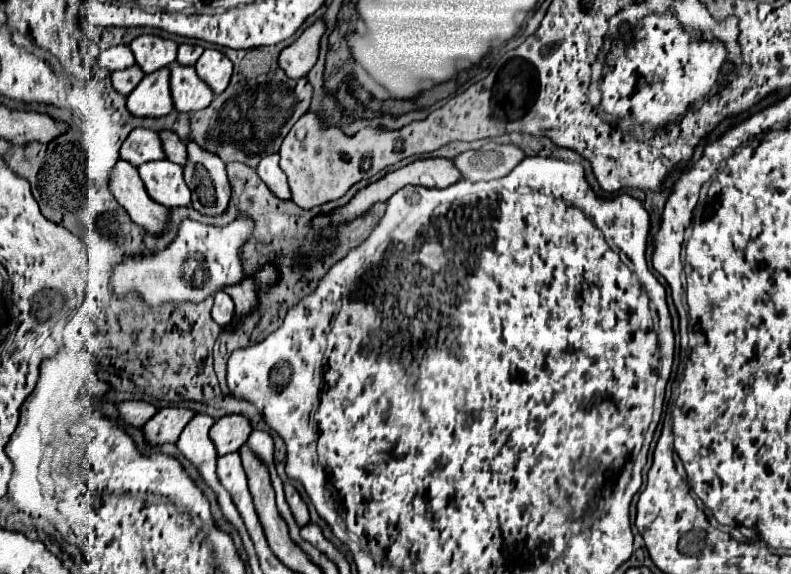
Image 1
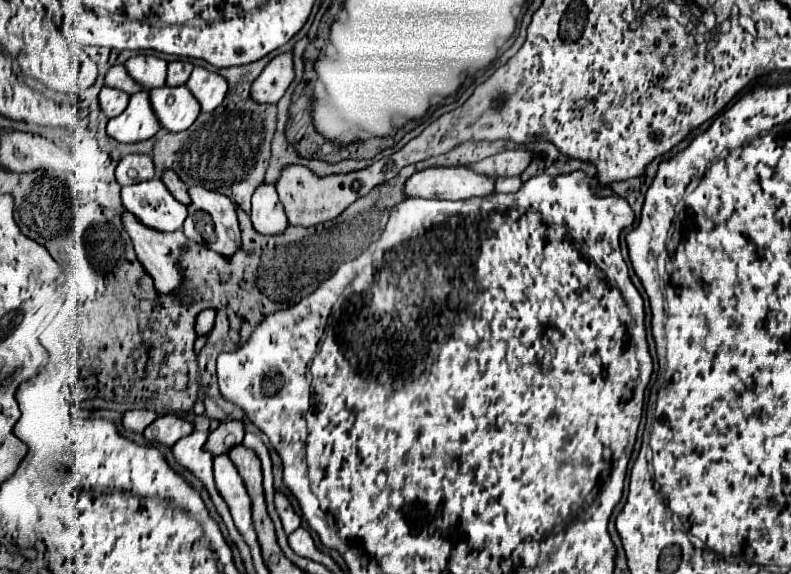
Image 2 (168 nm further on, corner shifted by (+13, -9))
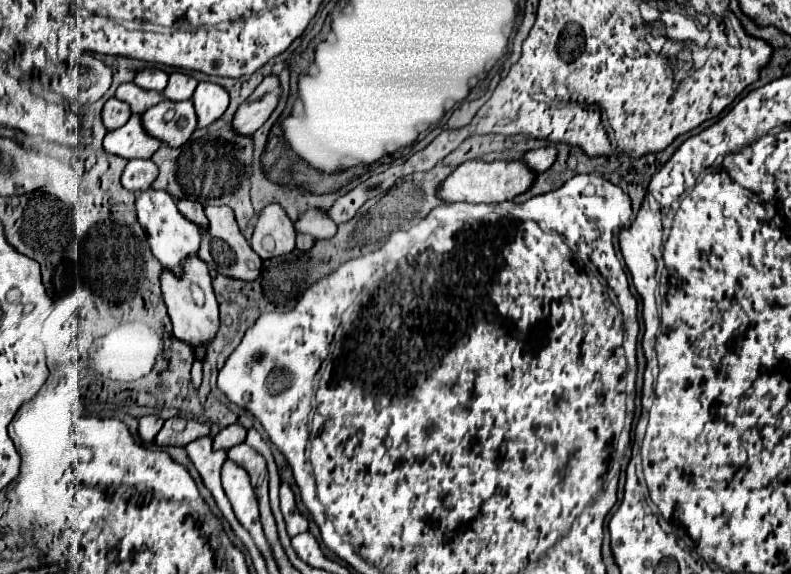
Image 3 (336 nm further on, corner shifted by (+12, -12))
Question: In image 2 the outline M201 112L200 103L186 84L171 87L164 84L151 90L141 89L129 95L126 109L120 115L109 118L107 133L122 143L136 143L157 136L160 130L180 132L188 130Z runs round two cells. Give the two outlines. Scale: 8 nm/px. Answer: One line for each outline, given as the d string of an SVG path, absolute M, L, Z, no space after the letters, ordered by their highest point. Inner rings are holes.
M164 84L149 90L149 99L163 130L188 130L201 112L200 103L186 84L171 87Z
M141 89L133 93L133 95L129 95L129 102L126 109L124 109L120 115L109 118L107 123L108 135L122 143L145 141L151 137L157 136L160 130L162 130L162 128L150 103L149 90L145 89Z

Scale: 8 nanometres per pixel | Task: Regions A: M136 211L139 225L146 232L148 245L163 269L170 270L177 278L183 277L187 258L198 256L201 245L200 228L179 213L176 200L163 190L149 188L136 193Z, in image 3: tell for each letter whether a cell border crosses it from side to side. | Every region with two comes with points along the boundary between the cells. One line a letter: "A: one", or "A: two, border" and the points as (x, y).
A: one

